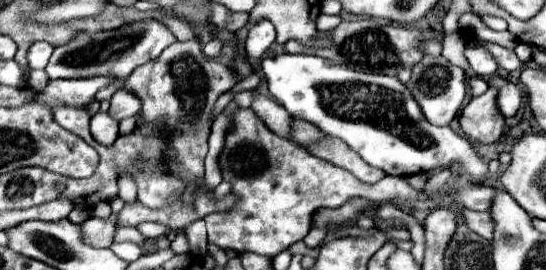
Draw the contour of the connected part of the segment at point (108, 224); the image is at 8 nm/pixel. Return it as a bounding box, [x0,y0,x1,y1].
[81,215,115,249]

